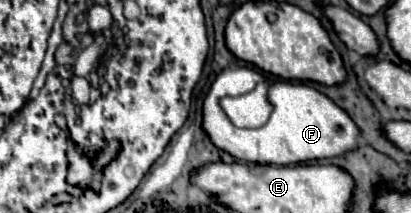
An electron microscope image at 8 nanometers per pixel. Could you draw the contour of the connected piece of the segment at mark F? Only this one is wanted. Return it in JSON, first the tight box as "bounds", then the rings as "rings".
{"bounds":[204,67,360,165],"rings":[[[248,67],[224,69],[218,79],[212,83],[206,99],[204,99],[204,131],[212,139],[212,143],[232,157],[240,161],[252,161],[260,165],[294,165],[302,161],[318,161],[338,157],[348,153],[350,149],[358,149],[360,129],[348,117],[344,109],[340,109],[334,101],[330,101],[324,93],[314,87],[290,81],[276,81],[270,85],[268,103],[272,105],[272,115],[266,125],[258,129],[240,129],[236,127],[224,109],[220,107],[220,99],[228,95],[242,95],[252,91],[264,77]]]}

